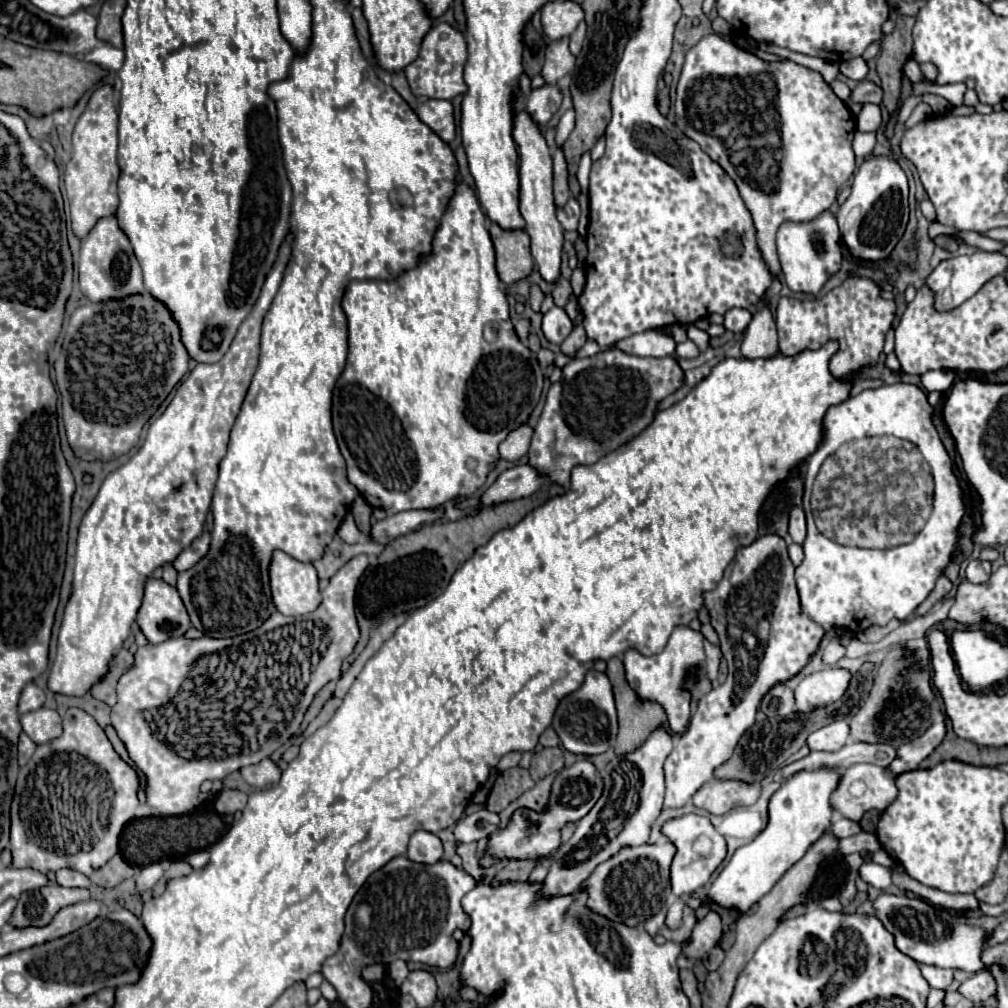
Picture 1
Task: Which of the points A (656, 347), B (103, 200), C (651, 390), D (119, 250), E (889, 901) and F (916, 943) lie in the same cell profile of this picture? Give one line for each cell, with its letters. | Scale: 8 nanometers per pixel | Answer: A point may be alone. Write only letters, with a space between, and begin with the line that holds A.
A
B
C
D
E F

